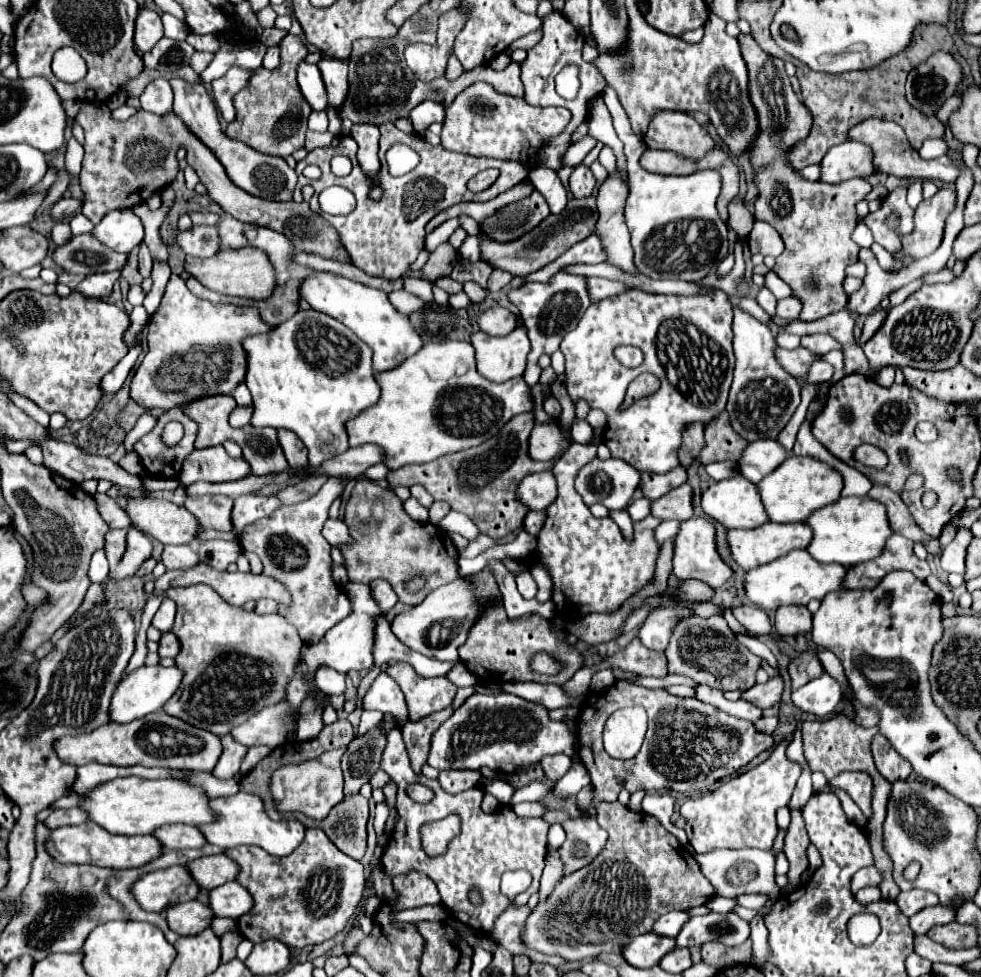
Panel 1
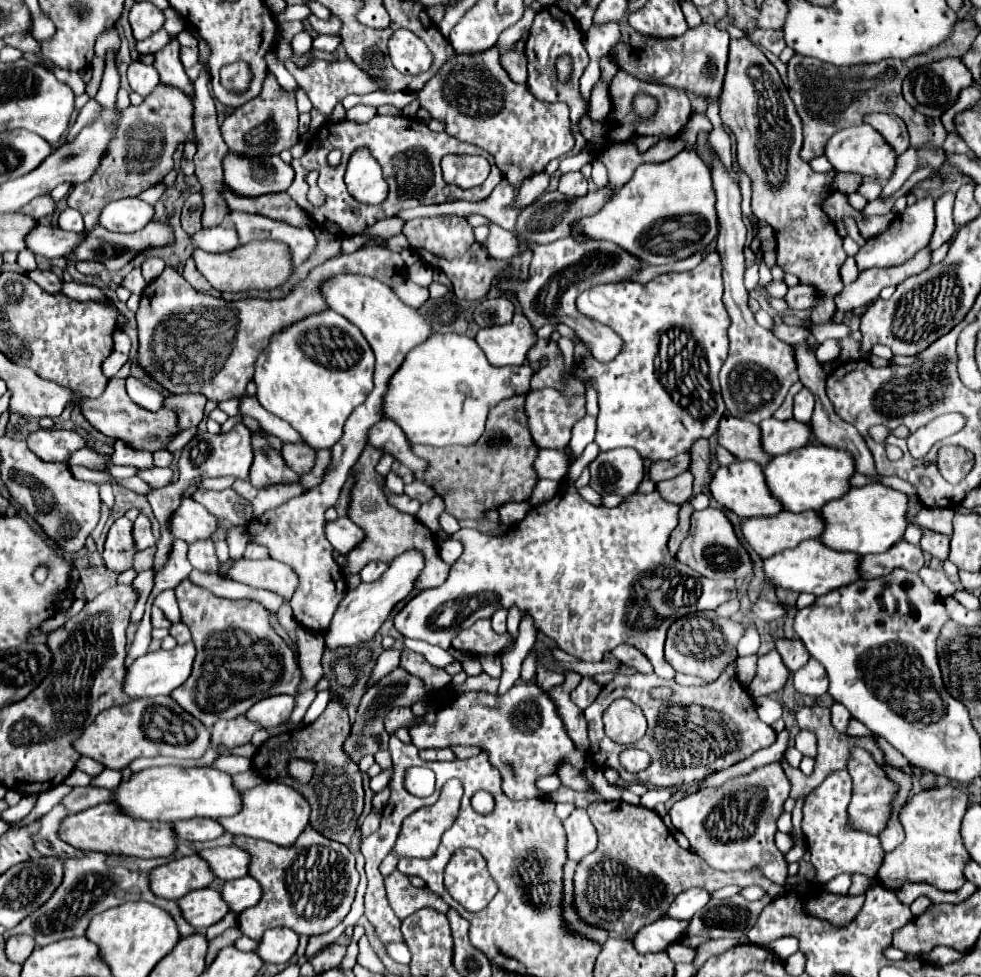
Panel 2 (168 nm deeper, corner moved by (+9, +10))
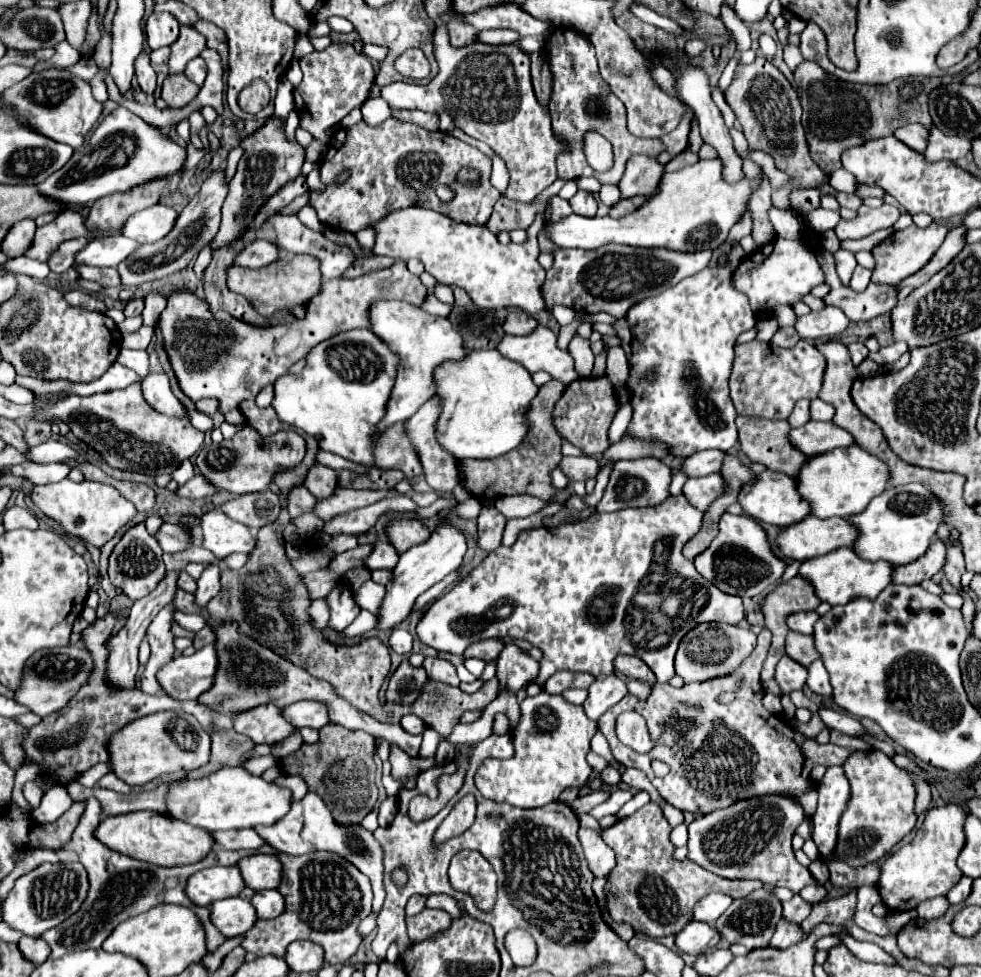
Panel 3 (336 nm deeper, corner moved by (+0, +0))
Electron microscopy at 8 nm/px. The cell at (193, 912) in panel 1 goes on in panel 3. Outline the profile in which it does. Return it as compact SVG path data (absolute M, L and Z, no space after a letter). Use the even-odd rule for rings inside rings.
M241 897L215 901L211 905L211 921L225 937L237 937L255 925L257 913L253 905Z

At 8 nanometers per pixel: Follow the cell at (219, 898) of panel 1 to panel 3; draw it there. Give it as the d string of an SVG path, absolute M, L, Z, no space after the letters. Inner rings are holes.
M275 889L255 893L251 903L253 903L259 919L275 919L285 911L285 899Z

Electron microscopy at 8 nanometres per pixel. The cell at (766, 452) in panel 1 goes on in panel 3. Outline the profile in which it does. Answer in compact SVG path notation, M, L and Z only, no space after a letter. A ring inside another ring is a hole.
M809 421L799 429L791 429L789 439L807 457L815 457L835 447L849 447L855 443L853 435L833 421Z

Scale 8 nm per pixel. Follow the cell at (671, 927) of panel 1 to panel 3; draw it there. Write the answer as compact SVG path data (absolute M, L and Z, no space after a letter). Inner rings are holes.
M709 893L705 895L693 909L693 919L695 921L705 921L709 925L715 923L715 919L719 919L719 915L723 915L727 911L727 907L731 905L731 897L723 895L723 893Z

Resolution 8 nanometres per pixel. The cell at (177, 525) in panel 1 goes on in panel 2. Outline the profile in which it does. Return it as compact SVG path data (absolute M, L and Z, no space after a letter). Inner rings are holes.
M182 497L180 507L170 515L168 529L176 539L192 543L196 539L210 537L218 529L218 519L210 515L204 505L190 497Z

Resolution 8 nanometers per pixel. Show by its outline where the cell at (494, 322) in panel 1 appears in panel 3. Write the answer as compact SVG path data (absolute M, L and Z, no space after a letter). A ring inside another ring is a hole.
M513 309L503 323L503 331L509 335L529 335L531 331L535 331L537 325L539 323L531 315L527 315L525 311Z

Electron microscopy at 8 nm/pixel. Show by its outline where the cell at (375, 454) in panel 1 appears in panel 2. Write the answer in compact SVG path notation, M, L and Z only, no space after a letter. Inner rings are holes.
M382 419L374 425L374 429L370 429L368 445L378 445L378 449L392 455L398 463L406 465L412 471L422 471L426 467L426 463L410 451L410 443L404 437L402 429L390 419Z

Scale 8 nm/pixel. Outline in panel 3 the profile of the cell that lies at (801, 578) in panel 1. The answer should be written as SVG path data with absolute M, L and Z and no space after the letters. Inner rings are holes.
M841 547L839 551L831 551L831 555L821 555L819 559L809 559L801 565L799 569L799 575L803 575L805 579L809 579L819 595L819 599L831 603L831 605L843 605L843 603L849 603L851 599L857 599L857 597L867 597L867 599L877 599L877 595L893 581L891 575L893 575L893 569L895 565L887 563L887 561L865 561L861 559L859 555L855 555L853 549L849 547Z

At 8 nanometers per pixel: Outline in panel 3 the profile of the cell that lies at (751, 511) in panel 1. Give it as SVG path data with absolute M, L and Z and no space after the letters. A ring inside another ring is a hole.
M765 471L761 473L757 479L751 479L743 485L741 495L739 495L739 503L743 507L743 511L747 515L751 515L757 521L763 523L771 523L777 527L787 527L791 523L799 523L805 517L811 515L811 507L807 505L807 499L803 499L797 491L797 483L793 477L777 473L777 471Z

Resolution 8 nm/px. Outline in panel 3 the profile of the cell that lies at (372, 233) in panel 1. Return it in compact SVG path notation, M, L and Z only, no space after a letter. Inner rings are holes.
M385 119L381 125L367 125L365 121L353 125L353 127L341 127L339 131L335 131L331 145L323 157L321 163L321 181L325 183L325 191L323 193L313 193L311 191L311 201L309 205L313 205L317 209L319 221L327 223L331 227L355 233L359 229L369 227L371 223L383 219L383 215L395 211L395 209L403 209L403 207L411 207L411 205L423 205L427 209L439 211L455 221L463 221L463 223L471 223L471 225L485 225L495 201L501 197L501 193L489 183L489 175L491 175L491 161L489 157L485 157L479 149L459 141L457 137L443 133L443 131L427 131L425 127L419 127L415 123L403 123L399 119ZM469 167L469 169L477 169L479 171L479 187L471 189L469 195L463 195L457 187L465 187L465 185L455 185L457 179L457 171ZM347 169L349 171L349 181L337 185L337 175ZM431 175L435 179L435 183L445 183L445 185L455 185L455 199L449 203L443 203L437 199L435 191L431 189Z

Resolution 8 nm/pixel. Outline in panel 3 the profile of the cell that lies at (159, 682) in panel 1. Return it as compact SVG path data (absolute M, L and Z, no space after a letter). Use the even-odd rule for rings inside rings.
M215 643L205 645L195 655L179 655L167 667L161 667L157 679L163 685L163 691L173 699L197 699L213 687L217 671Z

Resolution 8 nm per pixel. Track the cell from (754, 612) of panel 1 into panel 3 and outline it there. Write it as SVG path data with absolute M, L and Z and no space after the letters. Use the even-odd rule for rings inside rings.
M807 611L807 613L793 613L787 617L787 625L799 633L813 633L813 627L821 615L817 611Z

